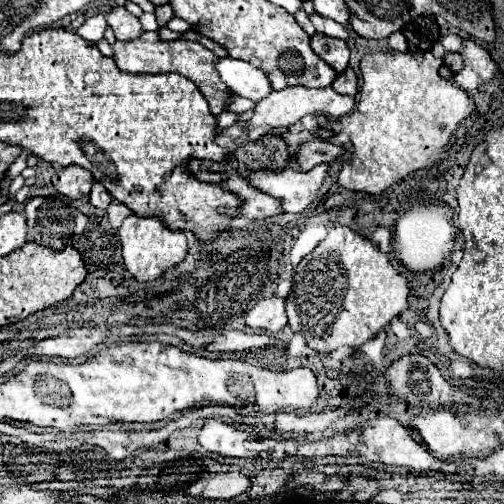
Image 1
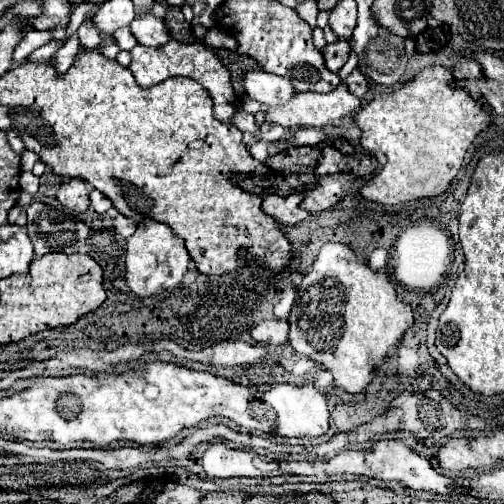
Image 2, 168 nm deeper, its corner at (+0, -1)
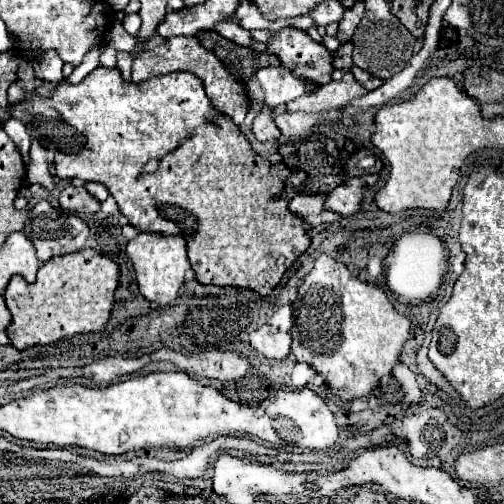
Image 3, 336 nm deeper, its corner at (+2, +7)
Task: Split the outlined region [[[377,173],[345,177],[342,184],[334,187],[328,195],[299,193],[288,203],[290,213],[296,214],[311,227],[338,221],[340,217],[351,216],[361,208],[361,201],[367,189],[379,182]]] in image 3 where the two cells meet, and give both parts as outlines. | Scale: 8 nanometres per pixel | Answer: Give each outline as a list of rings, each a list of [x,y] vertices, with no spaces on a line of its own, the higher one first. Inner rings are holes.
[[[377,173],[345,177],[342,184],[335,186],[326,195],[324,207],[341,217],[351,216],[360,210],[361,201],[367,189],[376,185],[379,182],[378,179]]]
[[[301,192],[291,198],[288,208],[290,209],[290,213],[302,218],[309,228],[319,226],[319,224],[338,221],[341,215],[329,212],[324,207],[325,200],[325,194]]]

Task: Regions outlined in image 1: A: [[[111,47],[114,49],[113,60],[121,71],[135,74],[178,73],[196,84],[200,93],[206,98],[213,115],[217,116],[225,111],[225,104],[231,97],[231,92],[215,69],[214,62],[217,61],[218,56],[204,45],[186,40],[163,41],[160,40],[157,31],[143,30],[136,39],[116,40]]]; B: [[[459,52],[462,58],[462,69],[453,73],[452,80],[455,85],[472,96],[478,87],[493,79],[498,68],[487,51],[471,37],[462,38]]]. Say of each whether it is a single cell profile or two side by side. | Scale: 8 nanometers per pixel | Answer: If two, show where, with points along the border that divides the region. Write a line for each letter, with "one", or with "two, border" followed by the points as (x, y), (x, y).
A: one
B: one

